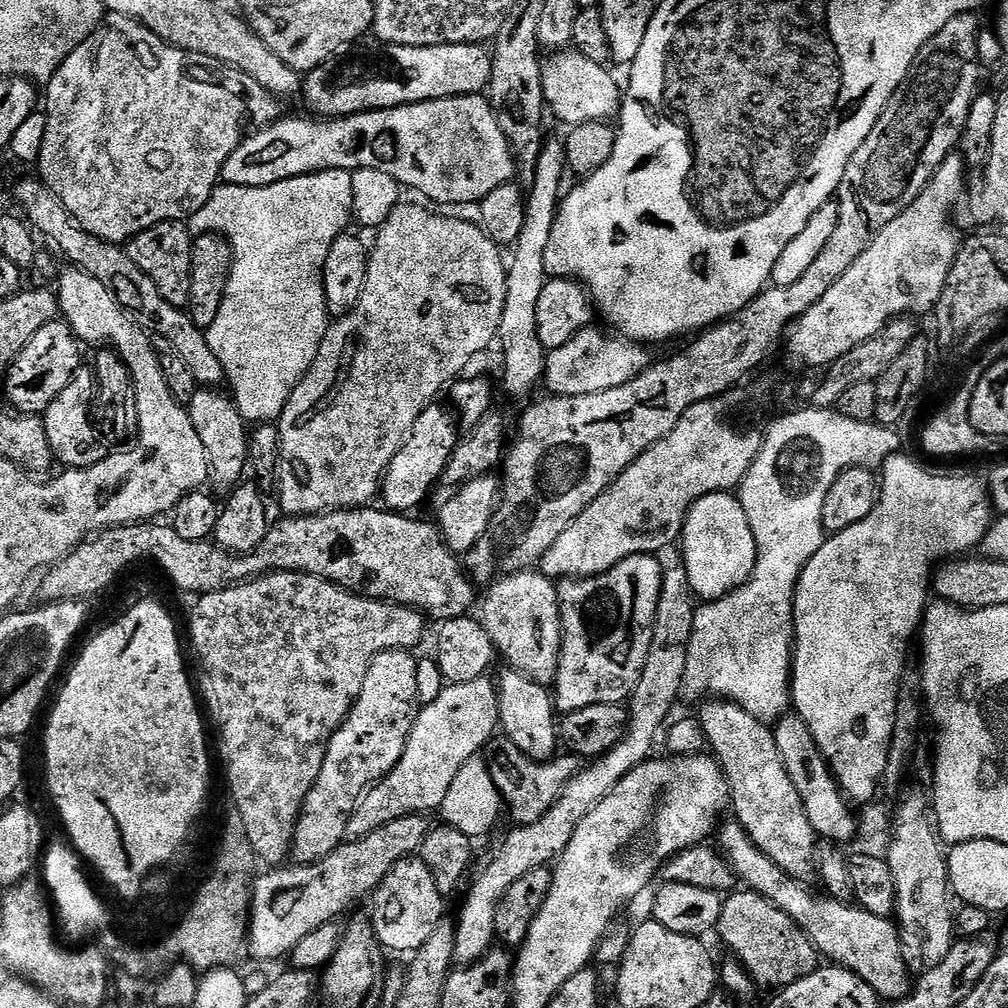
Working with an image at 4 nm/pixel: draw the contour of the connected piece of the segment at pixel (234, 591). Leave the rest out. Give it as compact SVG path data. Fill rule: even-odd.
M268 572L265 576L257 576L255 580L246 580L243 584L231 584L229 588L217 592L205 592L197 600L200 601L192 612L192 621L189 622L188 628L192 631L192 644L200 655L200 664L204 667L202 700L206 708L208 703L208 708L212 711L212 720L220 731L220 744L224 747L224 768L228 771L228 788L232 791L231 803L242 814L247 837L256 851L257 861L264 863L265 860L268 863L265 865L280 866L289 859L296 823L306 794L310 794L312 784L318 778L318 770L322 770L328 739L348 717L358 694L362 694L362 682L366 682L368 667L372 665L373 658L379 652L395 648L415 649L415 644L424 636L426 617L424 613L406 604L394 604L391 600L372 600L369 596L359 596L334 582L305 572Z

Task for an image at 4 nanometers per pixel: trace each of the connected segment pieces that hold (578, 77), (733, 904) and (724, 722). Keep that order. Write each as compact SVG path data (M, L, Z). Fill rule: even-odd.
M556 50L544 64L545 105L567 126L595 120L611 121L620 111L622 88L607 71L605 65L590 62L586 54L575 50Z
M751 890L733 891L724 900L724 905L720 911L720 922L718 933L724 939L724 944L729 948L731 955L739 963L744 965L744 969L752 976L761 989L772 988L779 990L806 978L810 973L815 972L818 967L818 953L812 944L810 937L774 902L770 902L762 894Z
M712 698L705 704L708 705L698 713L698 719L704 728L704 738L711 755L724 768L728 788L732 791L730 808L733 813L736 811L735 819L748 831L748 837L758 846L758 850L765 852L775 864L782 866L782 870L786 870L797 880L807 881L808 875L813 875L814 872L818 837L810 824L810 818L807 817L802 798L794 788L790 774L786 772L782 754L778 754L775 731L746 710L742 710L742 706L723 698Z

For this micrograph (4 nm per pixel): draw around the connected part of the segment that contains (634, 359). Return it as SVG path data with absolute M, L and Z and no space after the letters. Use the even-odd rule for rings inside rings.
M588 325L566 345L545 355L542 382L551 395L577 397L601 390L614 390L614 386L626 386L626 382L638 378L638 374L653 363L654 356L648 353L651 351L639 340L626 340L619 334L602 332L596 327Z

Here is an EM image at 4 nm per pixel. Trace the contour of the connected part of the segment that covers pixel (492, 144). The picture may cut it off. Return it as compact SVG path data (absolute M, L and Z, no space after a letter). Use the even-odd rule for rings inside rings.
M480 94L474 96L451 96L445 100L427 100L417 104L398 106L397 108L379 108L373 112L359 112L353 116L311 119L287 120L287 118L281 118L275 120L273 124L265 124L252 130L256 132L249 131L244 139L240 141L240 145L234 150L234 154L230 154L230 158L226 158L226 166L222 173L223 183L257 188L258 186L270 186L274 182L286 182L295 176L309 176L311 172L324 172L327 168L337 168L343 172L351 173L355 172L357 168L369 168L370 170L382 170L382 174L390 174L390 178L394 178L405 189L417 188L425 196L425 198L423 197L425 201L433 200L433 202L428 201L433 205L472 204L472 206L476 206L479 205L482 198L486 198L486 194L490 194L490 190L495 190L497 186L502 186L503 184L513 183L514 177L518 172L516 158L512 154L512 148L508 145L508 139L502 134L502 126L498 126L496 112L493 110L491 103Z

